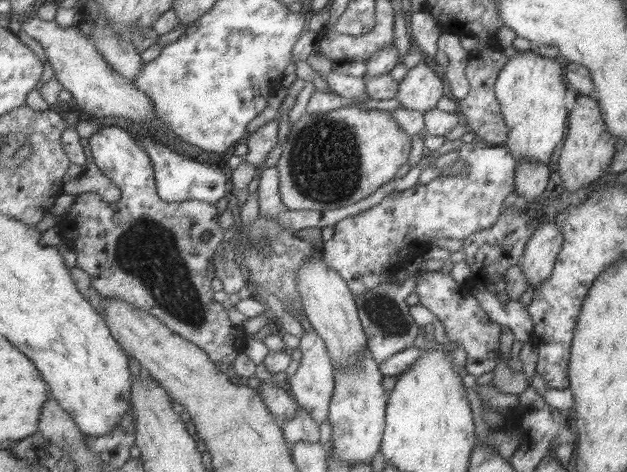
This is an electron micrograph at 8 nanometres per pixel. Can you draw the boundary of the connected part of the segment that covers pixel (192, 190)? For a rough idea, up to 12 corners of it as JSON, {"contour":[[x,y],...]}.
{"contour":[[150,136],[151,160],[164,202],[214,205],[229,183],[224,165],[198,162]]}

